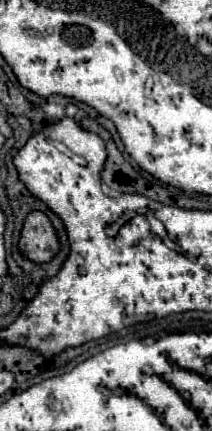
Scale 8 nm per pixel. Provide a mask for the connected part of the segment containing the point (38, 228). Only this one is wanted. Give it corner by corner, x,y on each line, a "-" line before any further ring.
38,210
30,212
24,220
18,240
20,254
32,262
48,262
58,252
58,248
56,232
46,214

